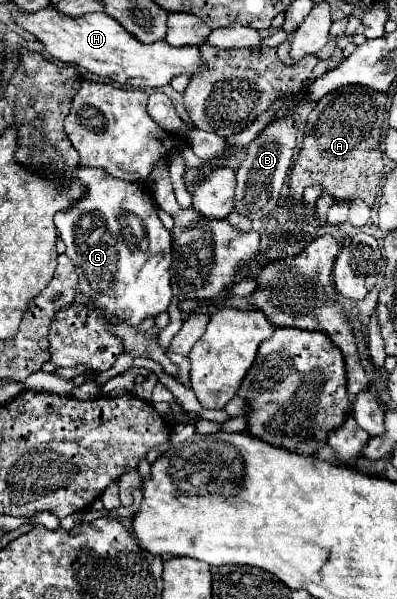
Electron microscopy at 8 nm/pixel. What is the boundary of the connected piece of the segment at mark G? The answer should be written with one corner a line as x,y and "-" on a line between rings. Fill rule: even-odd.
80,167
76,177
88,185
88,195
76,201
70,209
54,215
54,225
60,233
60,239
66,245
66,255
72,259
78,273
78,289
88,295
98,309
104,309
110,315
116,315
130,325
140,325
148,315
160,315
168,309
172,301
170,289
170,265
172,265
172,243
170,231
162,225
156,213
156,203
146,185
128,183
116,177
110,177
102,169

